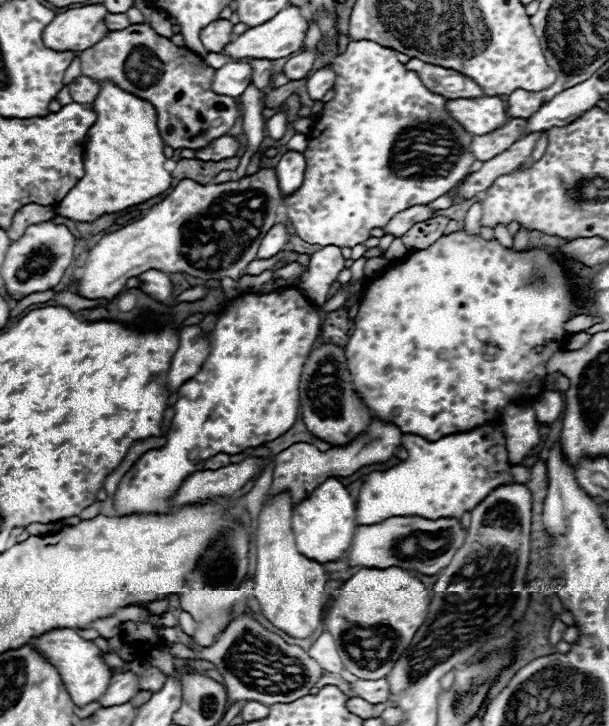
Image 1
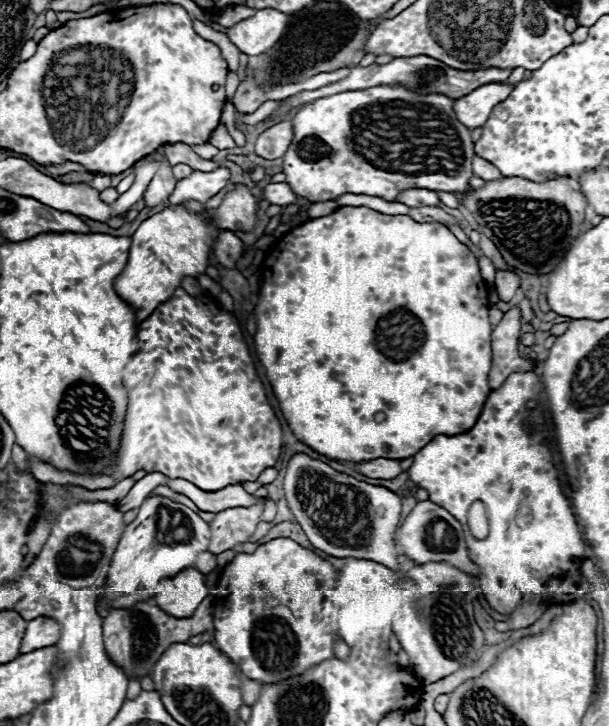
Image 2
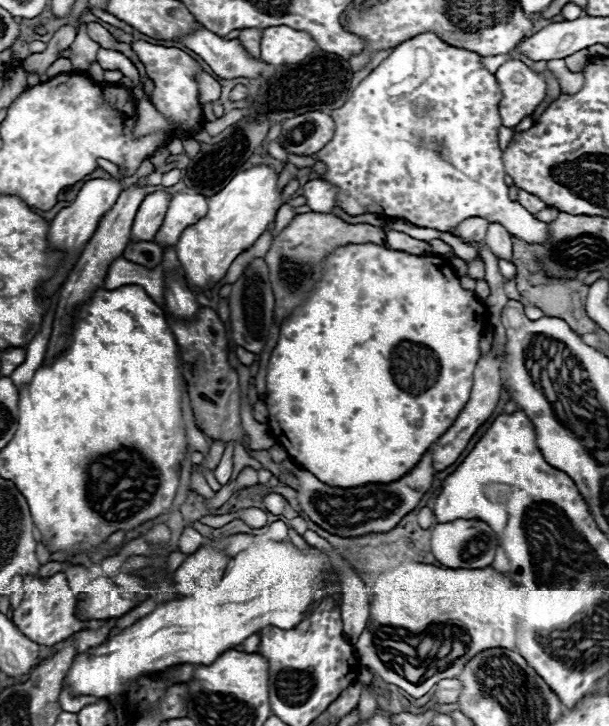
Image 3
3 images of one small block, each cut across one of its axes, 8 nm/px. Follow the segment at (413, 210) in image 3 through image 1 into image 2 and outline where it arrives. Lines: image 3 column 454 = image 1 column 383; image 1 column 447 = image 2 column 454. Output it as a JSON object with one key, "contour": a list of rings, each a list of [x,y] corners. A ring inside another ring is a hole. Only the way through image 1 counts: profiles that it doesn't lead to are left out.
{"contour":[[[382,84],[366,90],[350,90],[304,104],[292,118],[292,124],[294,144],[290,144],[284,156],[284,174],[294,192],[310,202],[336,200],[342,194],[366,194],[378,196],[386,202],[396,202],[398,196],[408,188],[426,188],[454,194],[466,194],[472,190],[470,178],[474,142],[470,138],[470,128],[466,128],[456,118],[454,98],[448,98],[446,94],[420,94],[402,84]],[[308,136],[316,136],[326,142],[330,146],[330,154],[320,160],[302,158],[298,154],[300,142]],[[392,162],[396,162],[400,168],[392,170]]]}

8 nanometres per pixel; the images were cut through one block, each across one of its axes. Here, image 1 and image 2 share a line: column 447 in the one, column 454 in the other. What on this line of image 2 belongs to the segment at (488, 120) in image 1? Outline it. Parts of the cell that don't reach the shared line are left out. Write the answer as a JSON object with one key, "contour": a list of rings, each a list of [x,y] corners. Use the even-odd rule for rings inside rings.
{"contour":[[[484,84],[470,94],[458,98],[454,102],[454,112],[458,120],[462,120],[462,124],[466,124],[468,128],[478,128],[488,120],[492,108],[500,104],[506,96],[510,96],[512,90],[512,84]]]}

